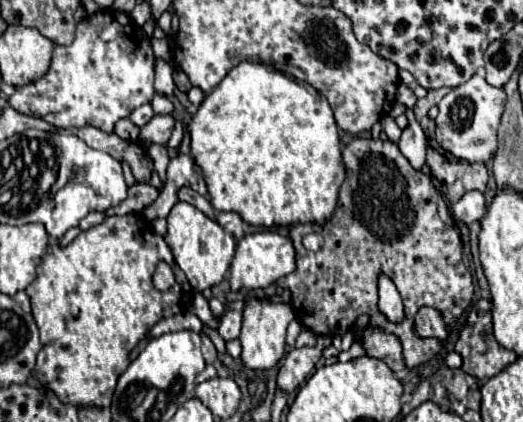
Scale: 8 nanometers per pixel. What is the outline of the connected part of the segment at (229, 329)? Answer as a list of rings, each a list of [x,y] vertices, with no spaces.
[[[230,310],[224,312],[224,316],[220,318],[220,328],[218,334],[228,342],[228,340],[236,340],[240,336],[240,326],[242,326],[242,312]]]

